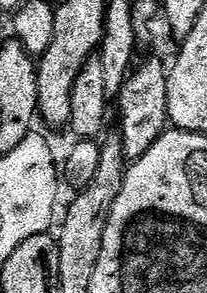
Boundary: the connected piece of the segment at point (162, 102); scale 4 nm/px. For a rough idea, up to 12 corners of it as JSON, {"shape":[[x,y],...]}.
{"shape":[[146,60],[116,97],[122,154],[167,131],[167,65]]}

